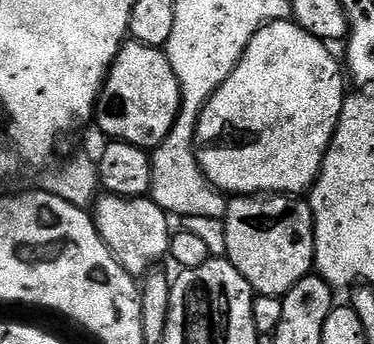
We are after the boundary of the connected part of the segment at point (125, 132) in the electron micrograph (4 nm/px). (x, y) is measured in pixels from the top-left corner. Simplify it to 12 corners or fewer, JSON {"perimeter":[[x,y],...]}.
{"perimeter":[[126,42],[95,124],[110,141],[157,148],[181,87],[160,48]]}

